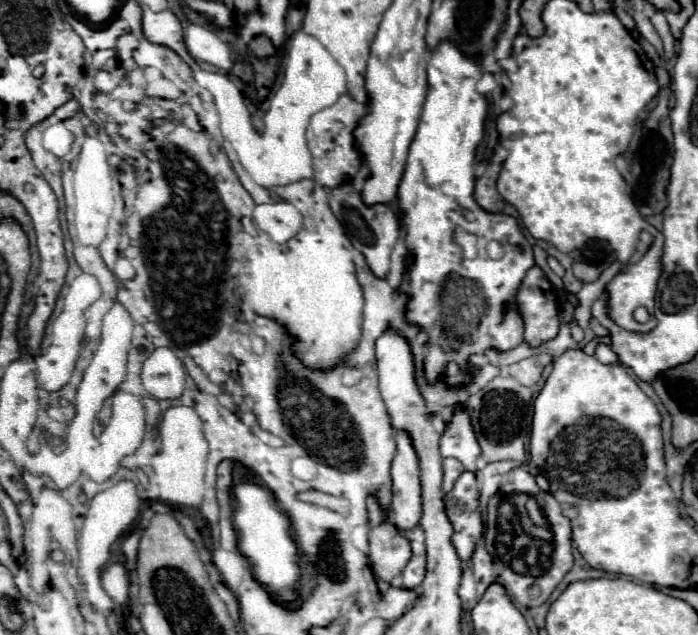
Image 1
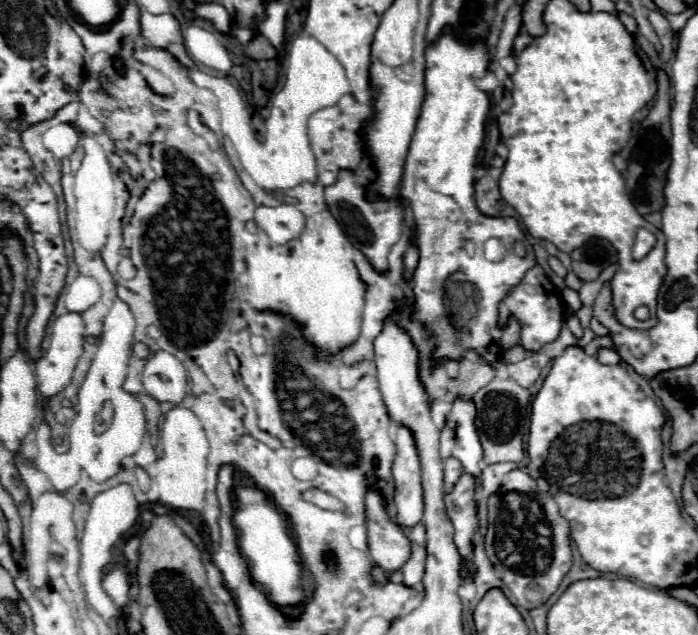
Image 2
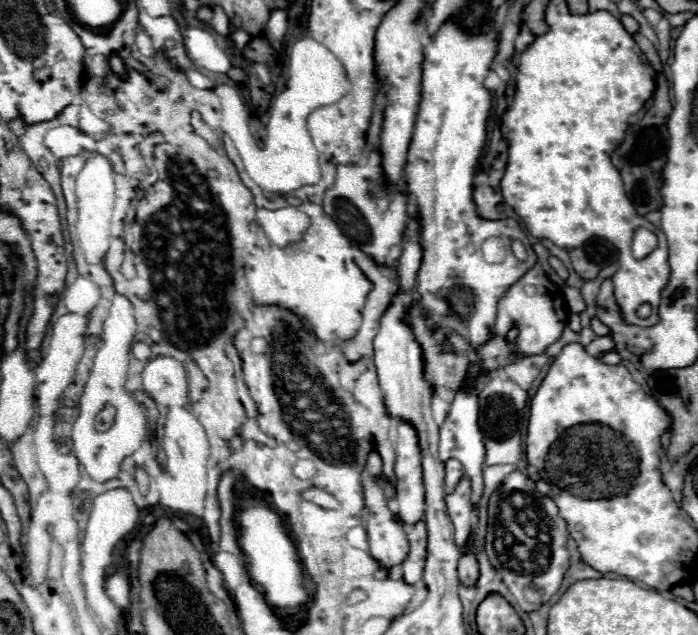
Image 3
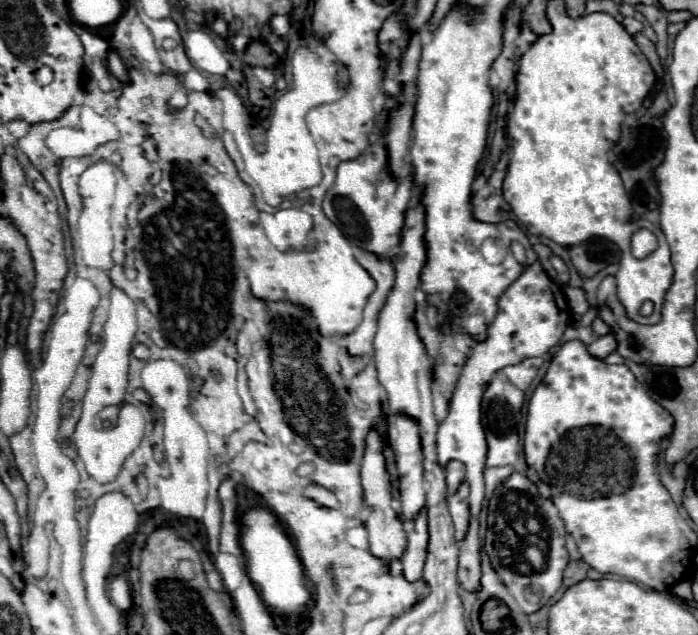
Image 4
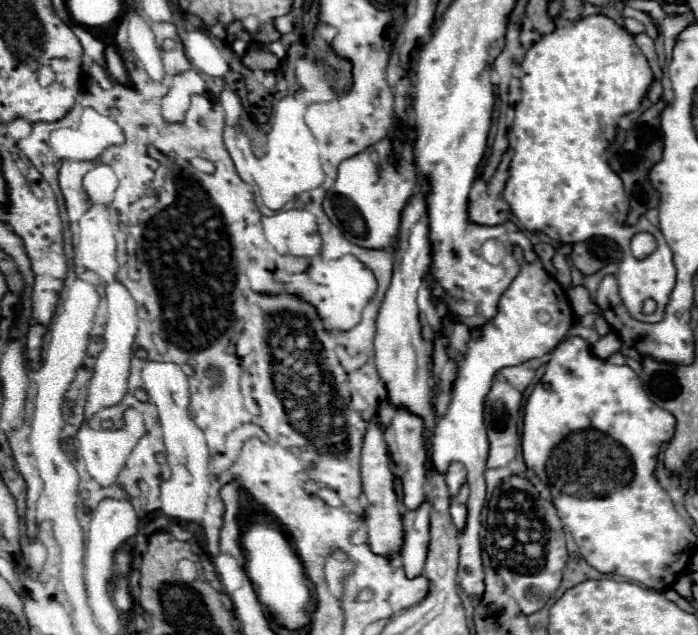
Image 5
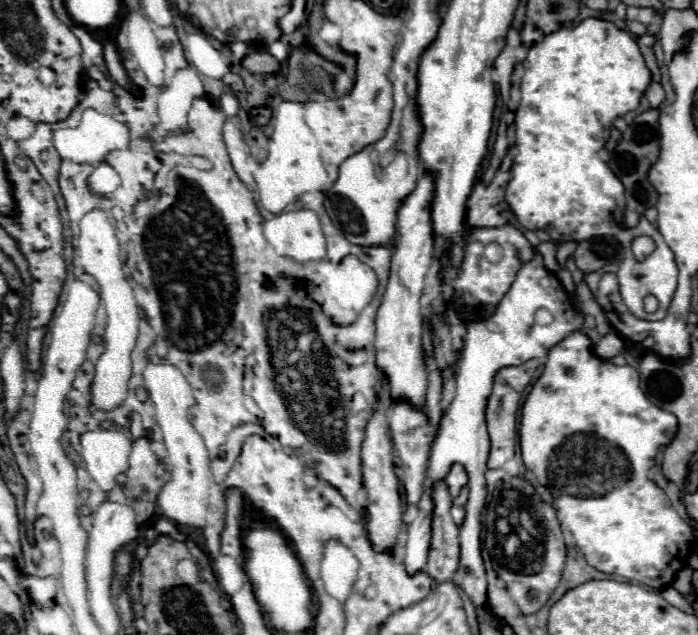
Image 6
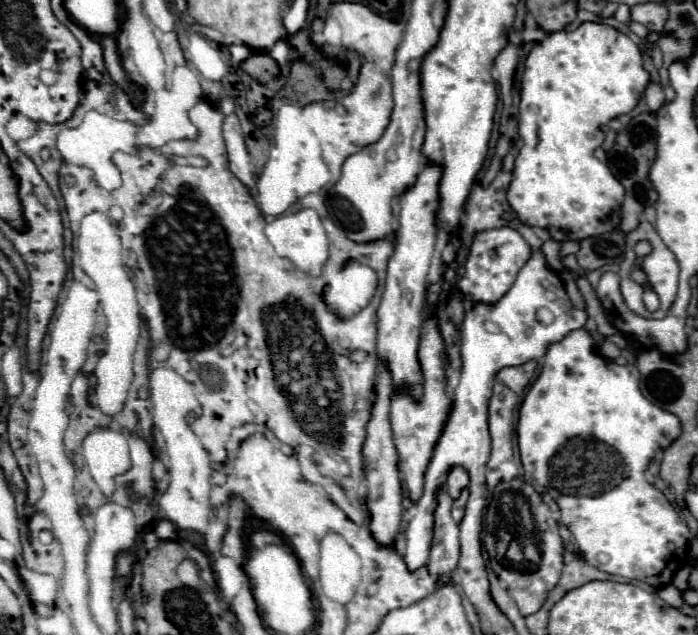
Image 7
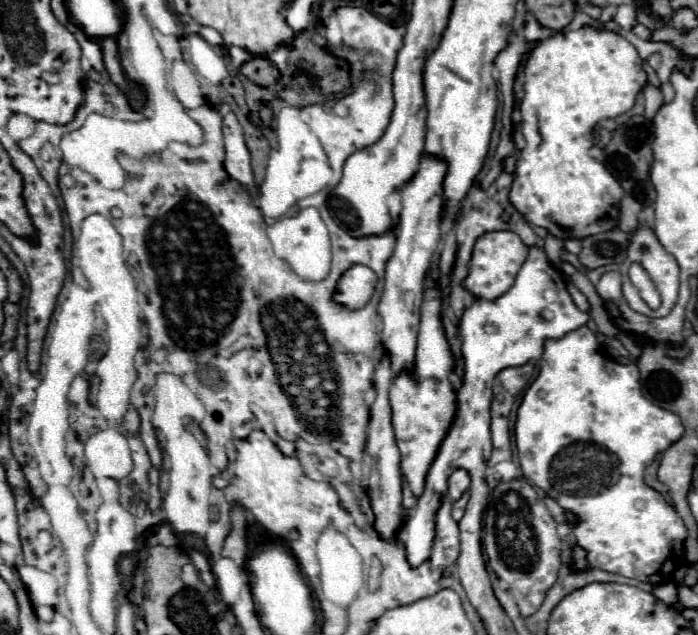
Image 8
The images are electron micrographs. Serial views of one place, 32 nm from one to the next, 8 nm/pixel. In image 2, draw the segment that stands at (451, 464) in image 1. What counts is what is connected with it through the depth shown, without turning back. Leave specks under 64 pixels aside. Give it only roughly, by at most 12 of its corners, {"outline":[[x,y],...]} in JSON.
{"outline":[[444,460],[444,492],[452,492],[464,468],[458,460]]}

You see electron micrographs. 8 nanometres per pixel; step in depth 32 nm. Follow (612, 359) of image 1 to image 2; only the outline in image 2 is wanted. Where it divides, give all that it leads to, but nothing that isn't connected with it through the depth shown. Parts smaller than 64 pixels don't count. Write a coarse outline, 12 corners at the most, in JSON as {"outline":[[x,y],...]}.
{"outline":[[598,348],[596,358],[602,364],[618,364],[612,348]]}

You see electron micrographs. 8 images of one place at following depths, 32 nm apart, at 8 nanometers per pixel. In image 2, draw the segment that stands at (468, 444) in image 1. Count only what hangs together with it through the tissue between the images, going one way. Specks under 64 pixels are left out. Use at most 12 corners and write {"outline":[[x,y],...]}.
{"outline":[[456,400],[440,434],[442,458],[474,458],[482,446],[474,404]]}

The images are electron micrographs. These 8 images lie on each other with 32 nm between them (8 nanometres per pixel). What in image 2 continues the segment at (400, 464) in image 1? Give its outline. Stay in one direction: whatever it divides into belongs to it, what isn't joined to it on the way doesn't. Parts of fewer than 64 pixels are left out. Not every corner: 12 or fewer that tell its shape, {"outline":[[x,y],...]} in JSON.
{"outline":[[408,428],[396,430],[394,504],[400,526],[424,512],[420,460]]}

